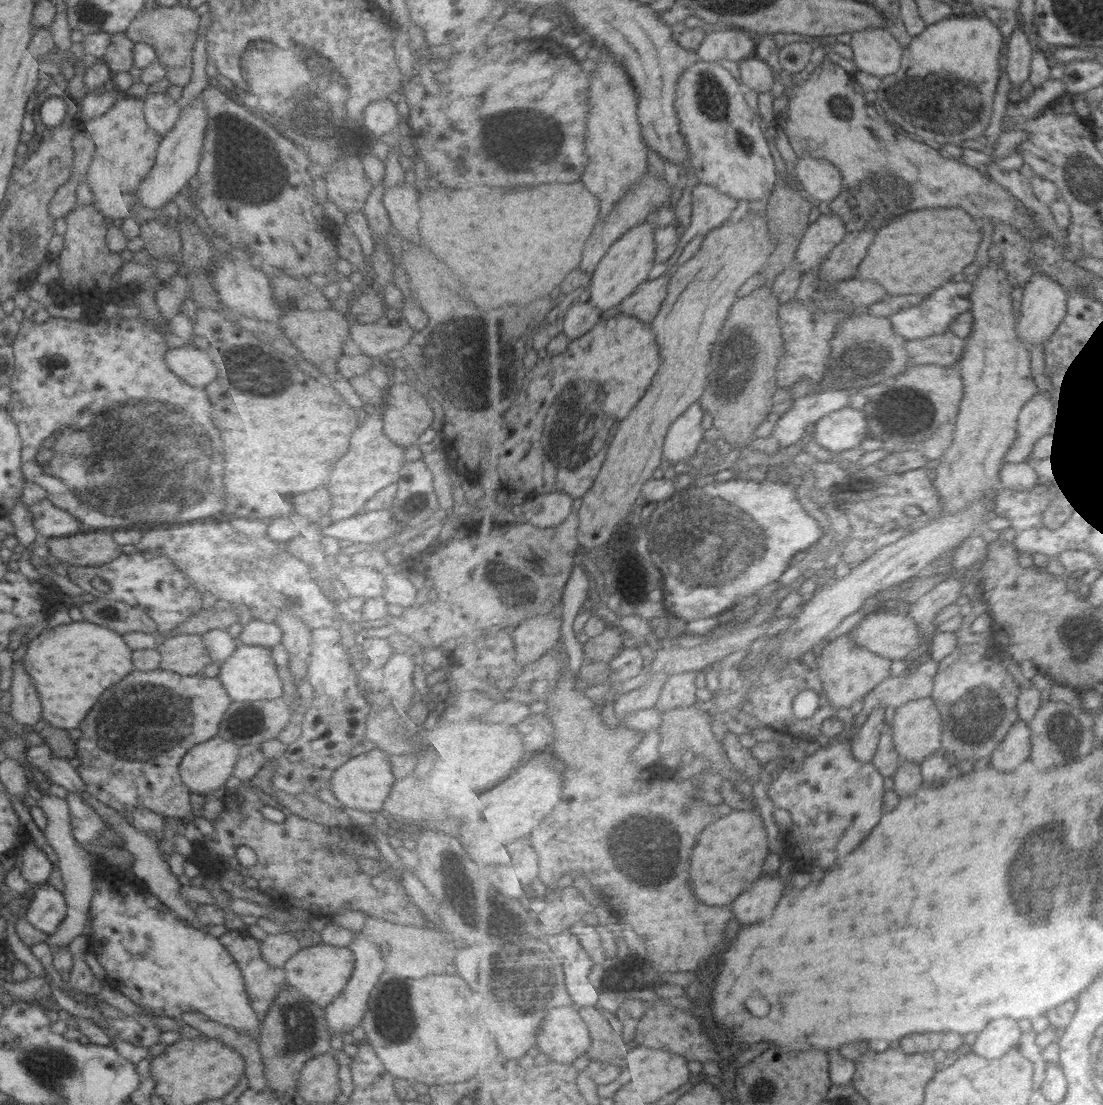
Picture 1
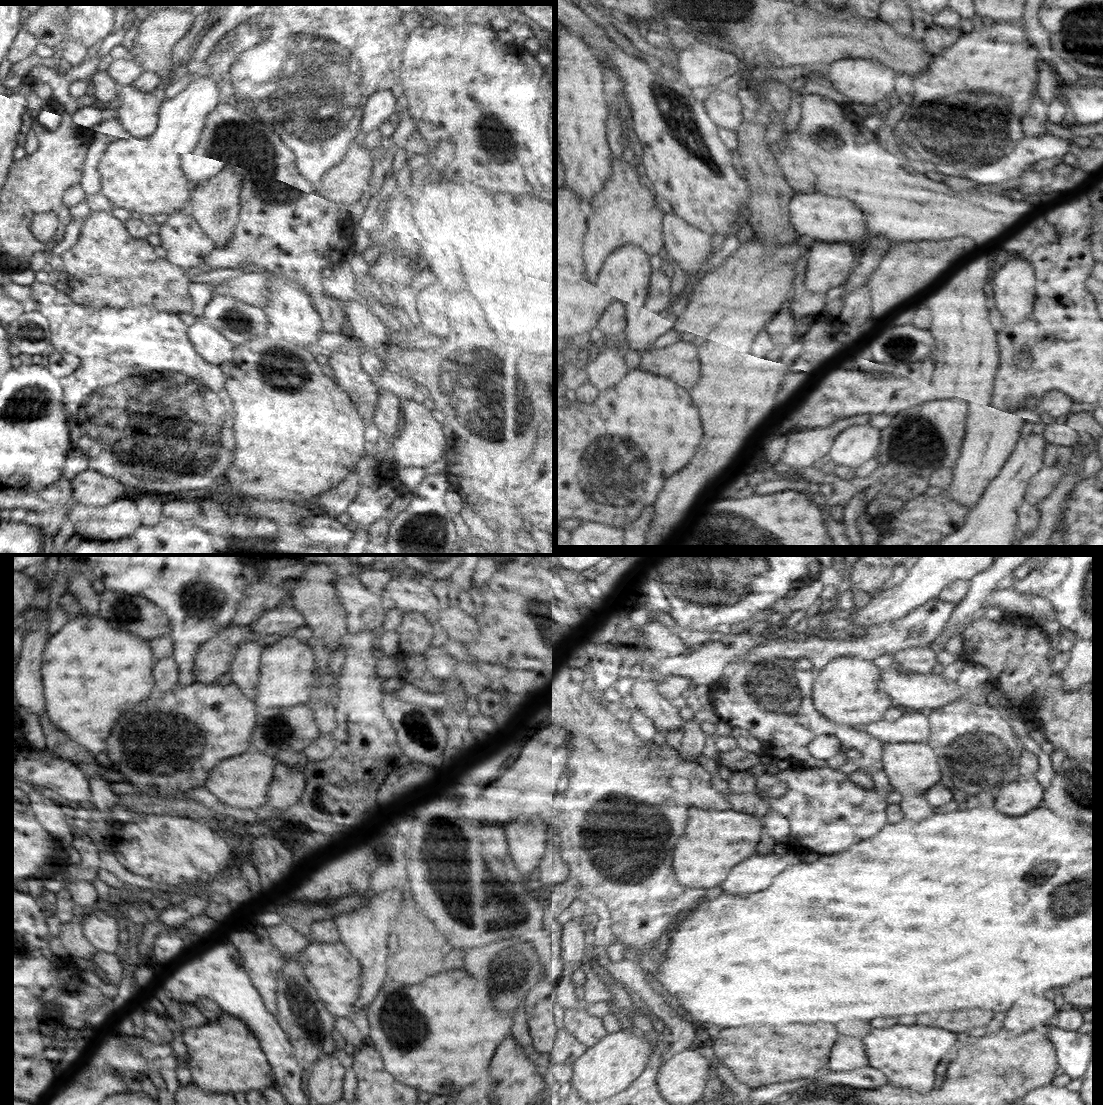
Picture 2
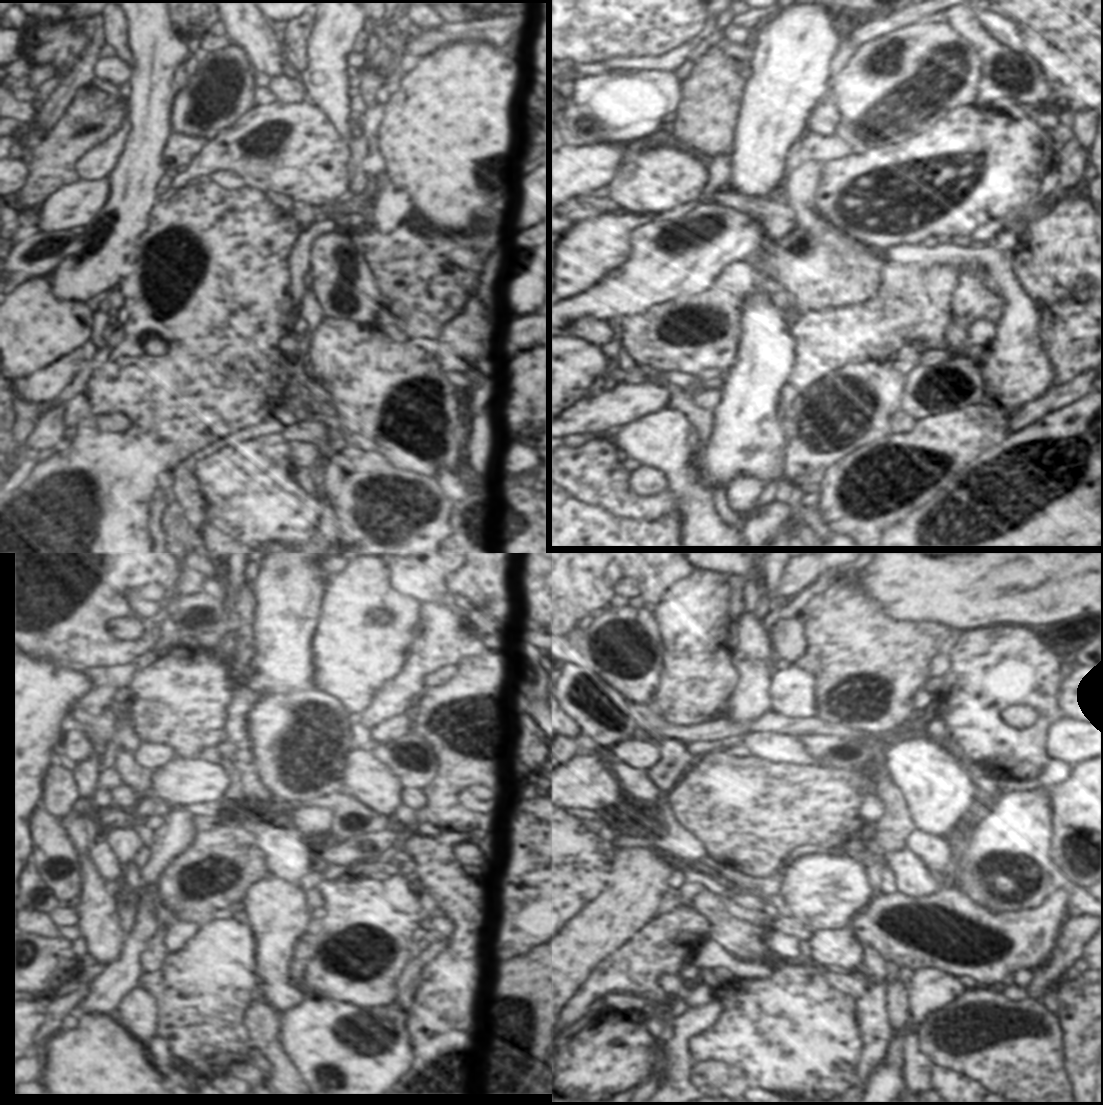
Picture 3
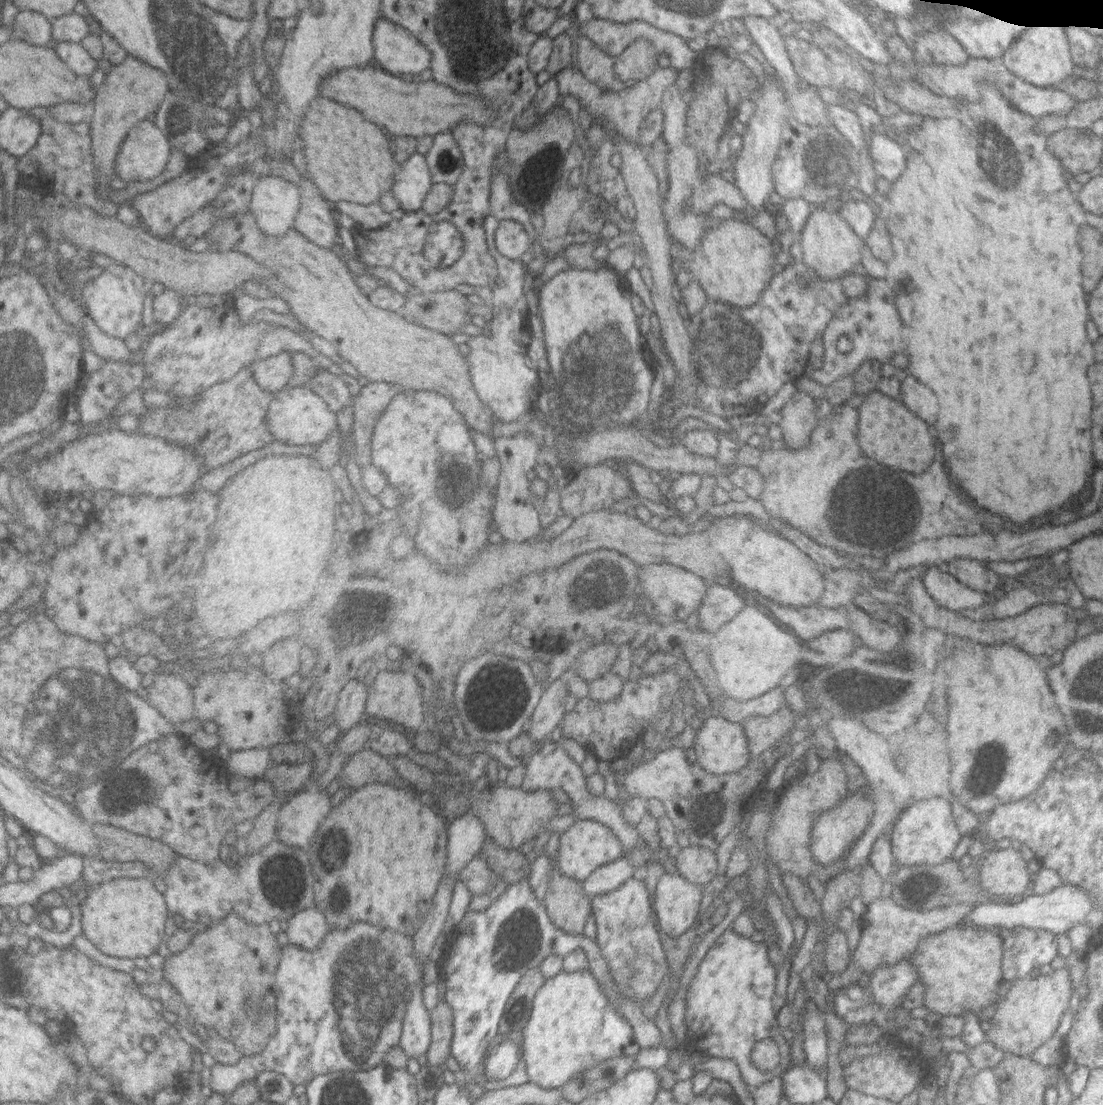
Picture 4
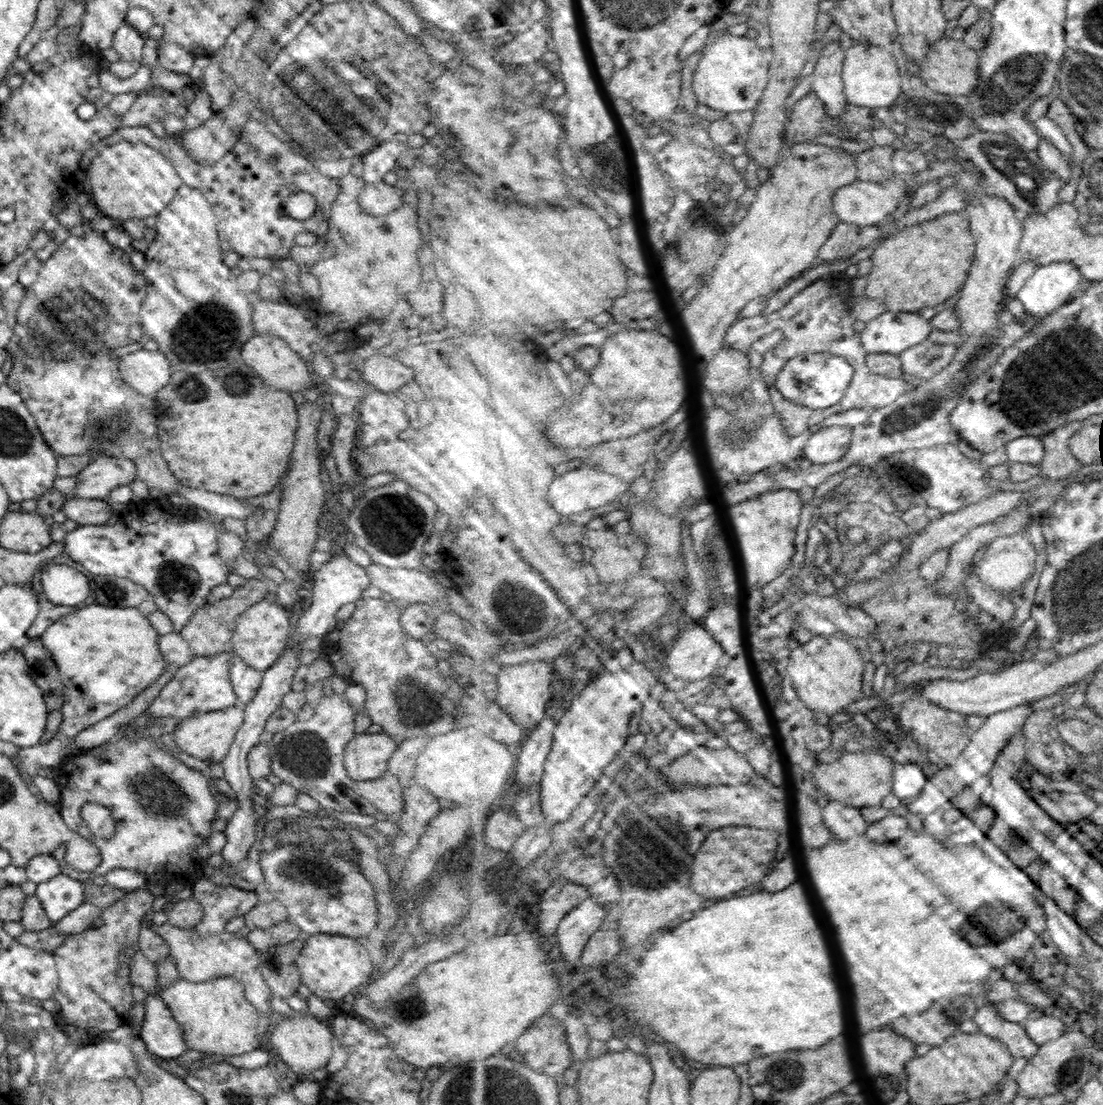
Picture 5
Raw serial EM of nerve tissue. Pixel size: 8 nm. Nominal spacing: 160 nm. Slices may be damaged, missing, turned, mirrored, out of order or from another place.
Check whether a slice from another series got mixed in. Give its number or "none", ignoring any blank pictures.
3

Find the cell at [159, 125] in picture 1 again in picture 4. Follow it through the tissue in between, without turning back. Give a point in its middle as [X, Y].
[66, 870]

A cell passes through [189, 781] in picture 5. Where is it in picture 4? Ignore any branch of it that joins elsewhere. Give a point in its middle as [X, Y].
[729, 1006]

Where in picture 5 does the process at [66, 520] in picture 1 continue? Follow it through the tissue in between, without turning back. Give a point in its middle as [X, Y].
[95, 481]

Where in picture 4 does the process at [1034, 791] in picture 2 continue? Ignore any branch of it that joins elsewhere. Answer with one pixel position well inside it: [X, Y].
[888, 154]

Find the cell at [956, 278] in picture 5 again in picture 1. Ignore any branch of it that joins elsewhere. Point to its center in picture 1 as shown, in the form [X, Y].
[912, 258]

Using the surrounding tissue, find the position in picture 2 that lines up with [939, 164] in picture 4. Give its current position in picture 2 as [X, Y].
[1025, 856]

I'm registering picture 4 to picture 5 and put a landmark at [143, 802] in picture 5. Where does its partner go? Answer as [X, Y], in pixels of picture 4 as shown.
[723, 985]

